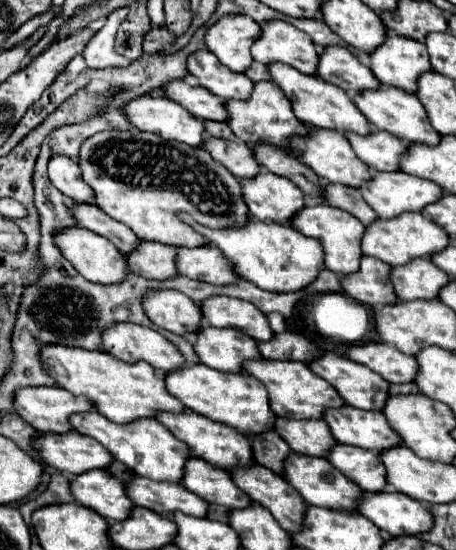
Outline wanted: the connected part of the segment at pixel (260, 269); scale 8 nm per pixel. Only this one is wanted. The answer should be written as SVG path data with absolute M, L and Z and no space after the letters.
M178 214L184 222L194 226L198 234L202 234L210 244L214 244L222 256L230 262L236 276L254 282L262 290L270 292L296 292L304 286L308 286L318 276L318 266L324 260L324 250L316 238L306 238L304 234L298 234L290 224L280 222L260 222L256 218L248 218L246 224L226 228L226 230L214 230L202 224L196 224L188 214Z

